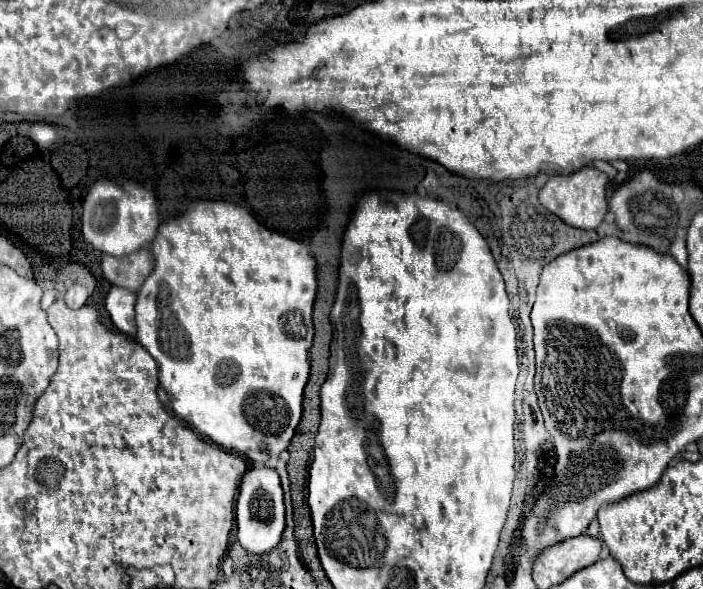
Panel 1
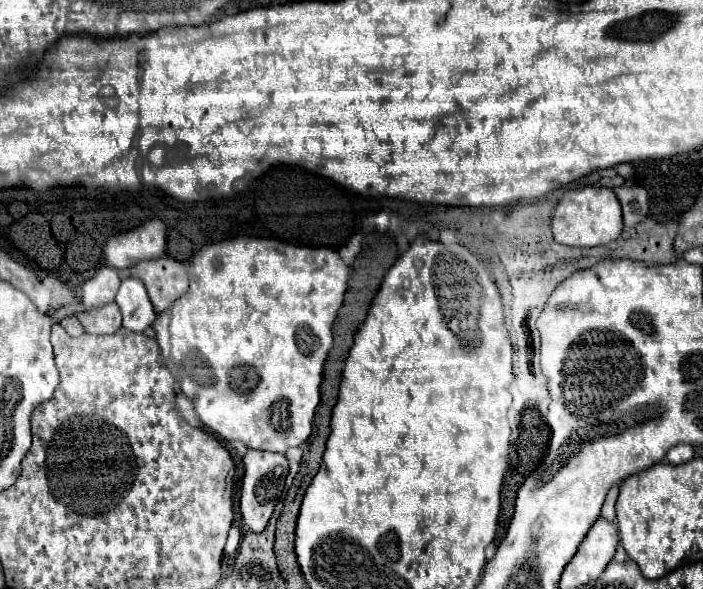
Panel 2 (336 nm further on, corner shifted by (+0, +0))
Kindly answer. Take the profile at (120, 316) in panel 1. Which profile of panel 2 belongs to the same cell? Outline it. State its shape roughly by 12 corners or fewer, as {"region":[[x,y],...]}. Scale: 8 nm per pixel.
{"region":[[140,279],[122,281],[116,303],[122,327],[144,331],[156,319]]}

